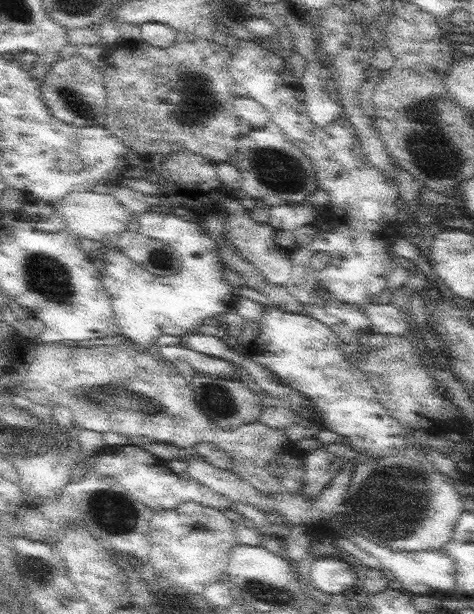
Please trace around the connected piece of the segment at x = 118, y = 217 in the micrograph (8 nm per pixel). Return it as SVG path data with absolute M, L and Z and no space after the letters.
M76 192L68 194L62 202L54 204L53 209L64 219L66 230L72 230L78 238L99 241L103 244L117 240L127 229L134 218L131 208L122 205L112 194L98 192Z

